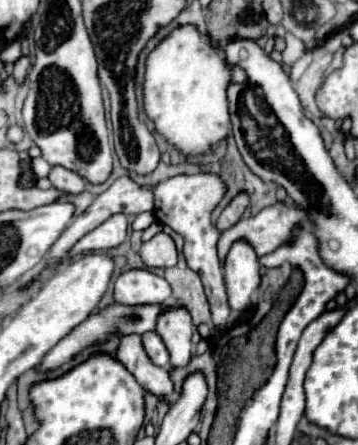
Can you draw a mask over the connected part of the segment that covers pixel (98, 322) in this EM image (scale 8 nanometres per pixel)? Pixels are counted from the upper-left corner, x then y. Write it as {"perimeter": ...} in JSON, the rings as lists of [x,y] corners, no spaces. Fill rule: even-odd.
{"perimeter":[[[111,305],[107,309],[103,309],[101,313],[95,313],[95,315],[89,315],[83,323],[79,323],[65,339],[61,339],[47,355],[45,359],[41,361],[41,371],[49,371],[49,369],[55,369],[59,367],[61,363],[69,361],[75,353],[79,353],[81,349],[93,345],[93,343],[103,343],[107,339],[107,335],[111,333],[119,333],[119,335],[127,335],[127,333],[147,333],[147,331],[153,331],[155,329],[155,321],[157,321],[157,315],[159,311],[163,309],[163,305],[139,305],[139,307],[129,307],[129,305]]]}

